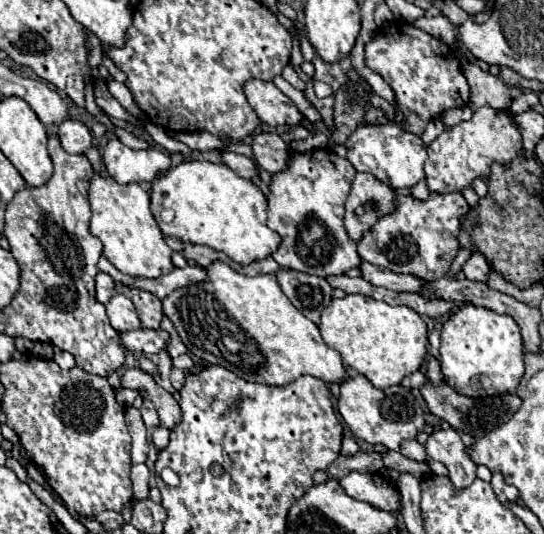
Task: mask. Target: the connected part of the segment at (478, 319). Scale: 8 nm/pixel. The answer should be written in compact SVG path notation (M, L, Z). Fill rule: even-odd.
M465 305L451 313L441 327L441 373L457 393L479 399L505 393L517 393L525 373L523 341L517 321L511 315L499 315L485 307Z

